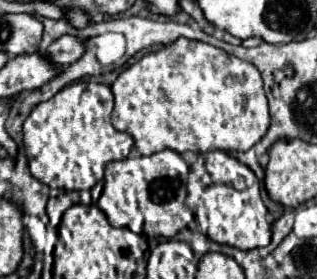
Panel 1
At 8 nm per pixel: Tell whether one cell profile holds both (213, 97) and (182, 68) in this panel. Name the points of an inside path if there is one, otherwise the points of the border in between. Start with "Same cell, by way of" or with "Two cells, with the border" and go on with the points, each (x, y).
Same cell, by way of (204, 90)

